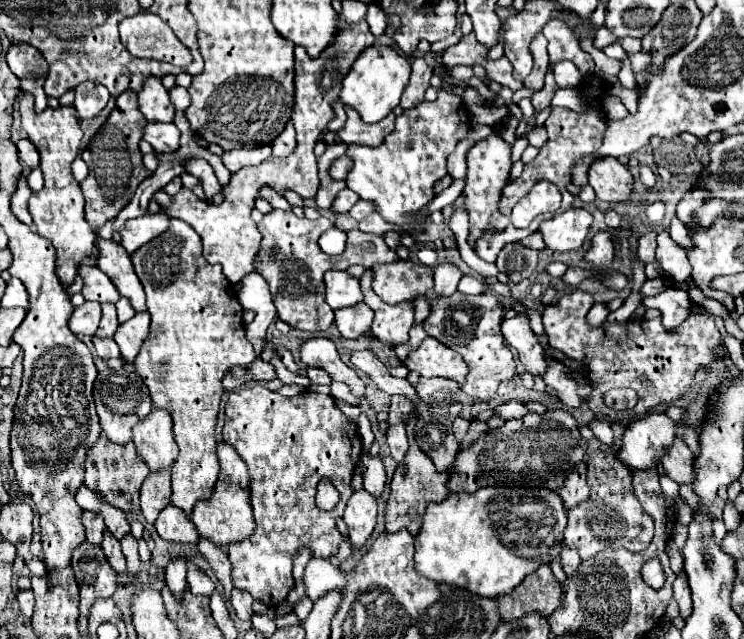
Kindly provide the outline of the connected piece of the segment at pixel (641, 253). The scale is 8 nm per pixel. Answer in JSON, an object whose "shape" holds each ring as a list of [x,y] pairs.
{"shape":[[[651,231],[638,239],[637,254],[639,259],[644,264],[649,264],[656,260],[655,258],[655,250],[657,247],[656,237],[657,233]]]}

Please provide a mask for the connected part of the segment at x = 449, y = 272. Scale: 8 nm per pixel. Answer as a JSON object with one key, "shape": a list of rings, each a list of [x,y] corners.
{"shape":[[[436,265],[434,269],[434,293],[438,297],[450,297],[456,291],[456,285],[462,277],[462,271],[454,265]]]}

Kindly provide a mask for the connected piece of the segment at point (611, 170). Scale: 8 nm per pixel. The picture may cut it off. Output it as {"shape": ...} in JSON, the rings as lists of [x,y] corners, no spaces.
{"shape":[[[594,159],[588,171],[588,183],[600,201],[628,201],[634,177],[618,159]]]}

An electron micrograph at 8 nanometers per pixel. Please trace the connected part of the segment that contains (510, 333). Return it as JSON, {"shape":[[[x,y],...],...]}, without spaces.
{"shape":[[[518,313],[512,319],[504,319],[502,335],[510,343],[510,347],[514,347],[518,351],[520,361],[524,363],[528,373],[542,375],[546,371],[544,349],[530,327],[530,319],[526,313]]]}

